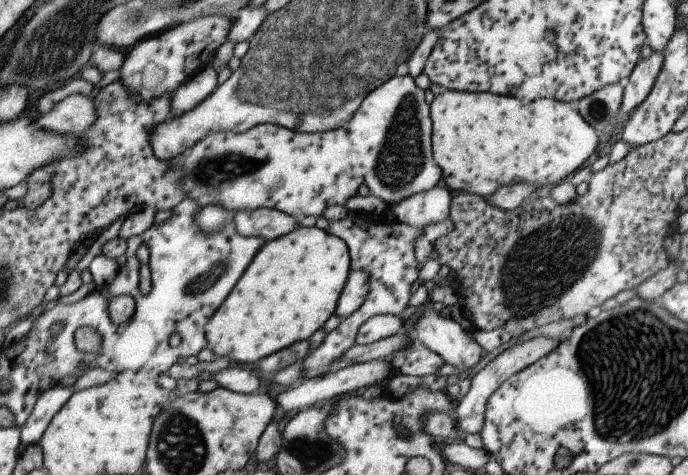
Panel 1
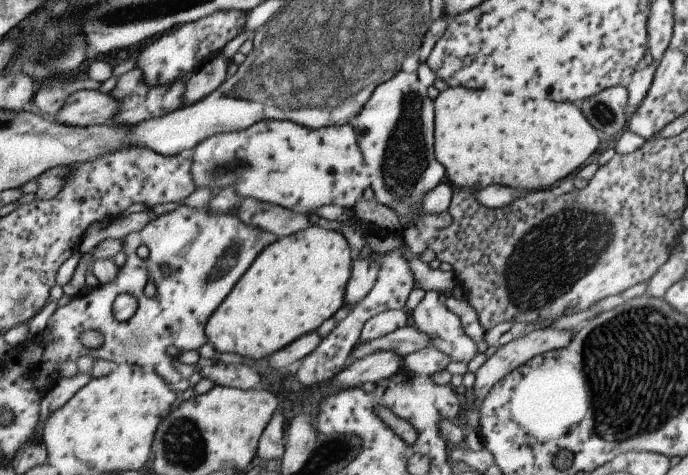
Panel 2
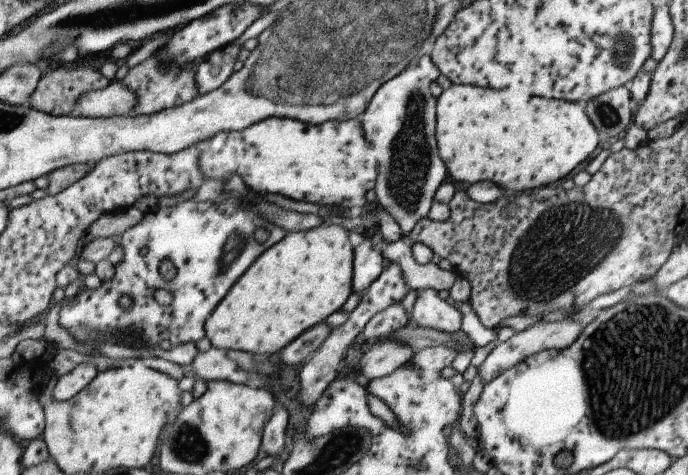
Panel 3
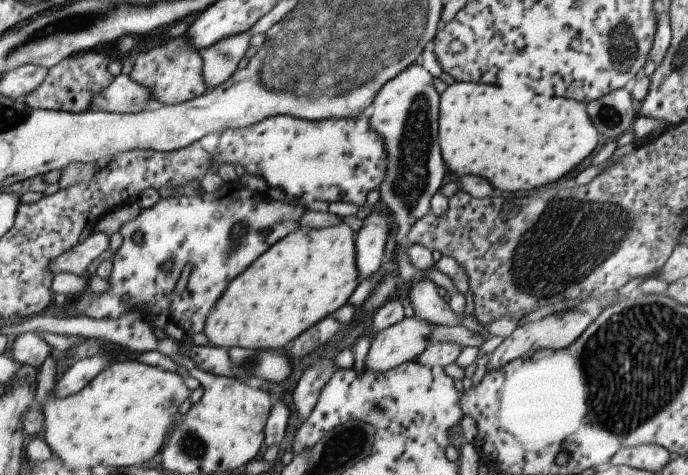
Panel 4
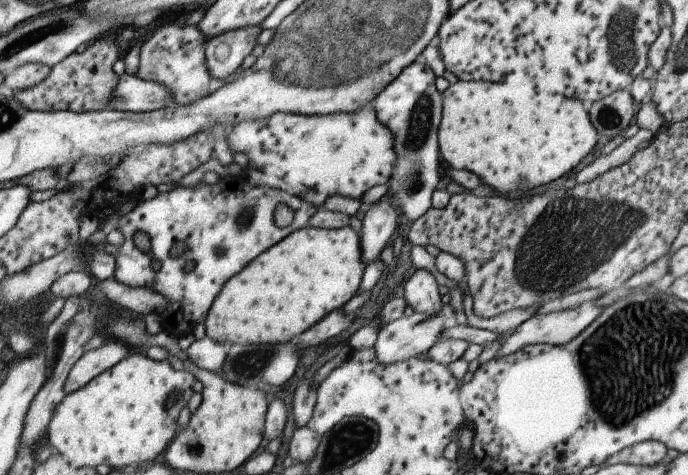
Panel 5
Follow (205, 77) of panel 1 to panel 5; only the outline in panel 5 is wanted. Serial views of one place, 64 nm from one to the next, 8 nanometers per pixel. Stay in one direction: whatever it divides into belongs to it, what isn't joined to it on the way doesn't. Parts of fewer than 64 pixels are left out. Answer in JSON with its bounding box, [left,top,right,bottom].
[206,25,262,83]

